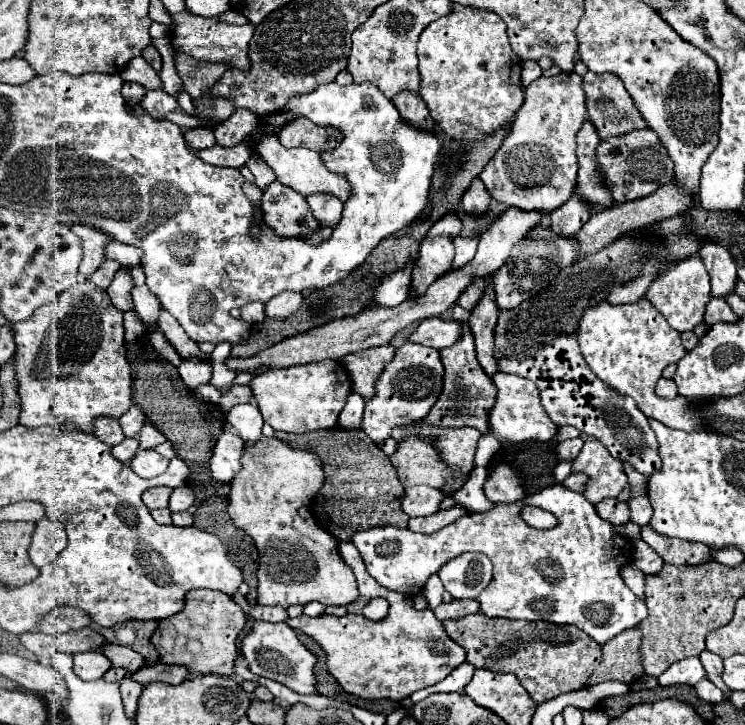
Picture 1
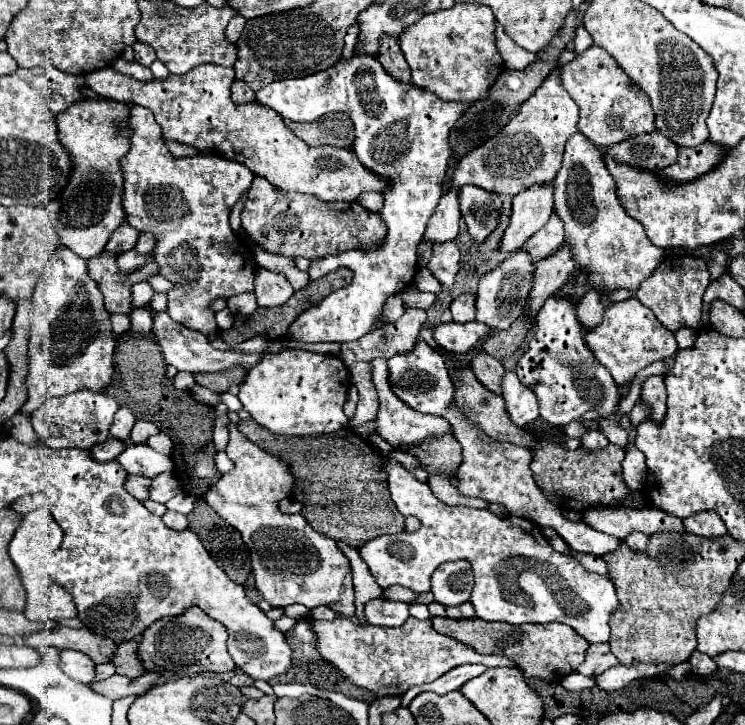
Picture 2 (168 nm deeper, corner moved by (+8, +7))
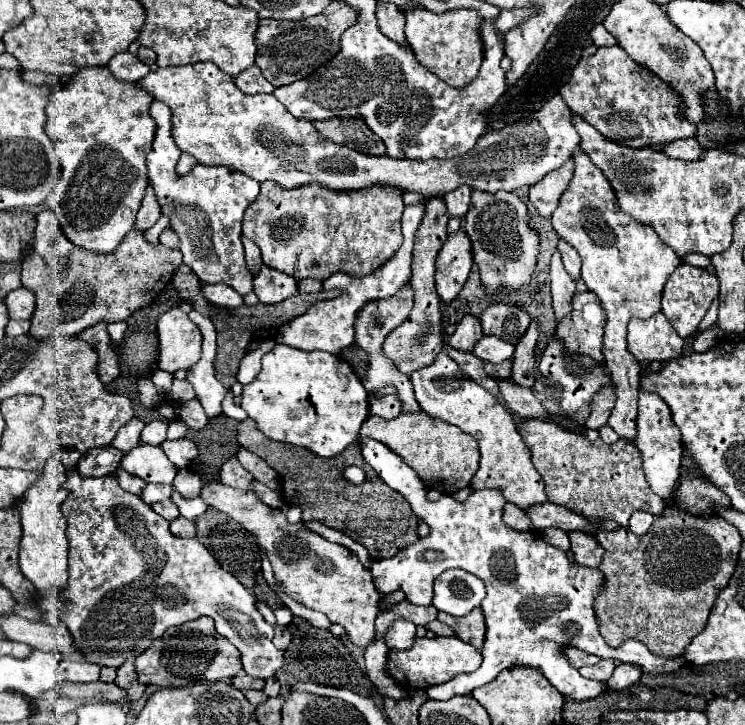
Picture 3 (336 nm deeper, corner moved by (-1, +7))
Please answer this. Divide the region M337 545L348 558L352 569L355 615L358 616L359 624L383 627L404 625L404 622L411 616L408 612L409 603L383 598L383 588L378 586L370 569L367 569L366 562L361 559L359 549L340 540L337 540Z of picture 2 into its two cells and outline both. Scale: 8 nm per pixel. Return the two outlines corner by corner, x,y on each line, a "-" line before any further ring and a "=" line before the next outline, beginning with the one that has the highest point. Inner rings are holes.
340,540
337,545
344,556
348,558
353,575
353,586
355,589
355,615
361,625
369,624
365,618
364,607
370,600
383,598
383,588
378,586
372,576
370,569
367,569
366,562
361,559
359,549
349,546
=
377,598
366,603
364,614
369,625
397,627
411,616
408,609
409,603

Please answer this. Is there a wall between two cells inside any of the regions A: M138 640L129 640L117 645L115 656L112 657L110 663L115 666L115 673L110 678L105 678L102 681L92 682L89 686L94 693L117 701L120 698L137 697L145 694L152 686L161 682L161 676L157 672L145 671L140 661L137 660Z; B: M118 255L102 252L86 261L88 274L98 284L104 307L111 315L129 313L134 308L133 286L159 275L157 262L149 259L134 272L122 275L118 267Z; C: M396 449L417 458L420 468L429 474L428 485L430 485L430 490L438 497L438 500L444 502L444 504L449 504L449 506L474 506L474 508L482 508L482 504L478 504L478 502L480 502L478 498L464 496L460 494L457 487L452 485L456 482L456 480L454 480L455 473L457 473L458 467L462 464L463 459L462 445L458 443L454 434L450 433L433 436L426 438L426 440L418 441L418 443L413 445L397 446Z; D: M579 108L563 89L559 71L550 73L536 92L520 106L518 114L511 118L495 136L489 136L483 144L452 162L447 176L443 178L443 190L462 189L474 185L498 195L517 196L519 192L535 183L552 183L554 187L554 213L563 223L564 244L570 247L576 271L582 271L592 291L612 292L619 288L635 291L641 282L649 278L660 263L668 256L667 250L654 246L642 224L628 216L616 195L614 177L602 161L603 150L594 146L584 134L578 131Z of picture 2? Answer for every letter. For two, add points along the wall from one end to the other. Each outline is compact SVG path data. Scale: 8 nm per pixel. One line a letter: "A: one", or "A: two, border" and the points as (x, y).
A: two, border (144, 670), (140, 676), (135, 678), (115, 673)
B: one
C: two, border (429, 475), (432, 473), (443, 473), (452, 483)
D: two, border (577, 131), (565, 142), (561, 165), (551, 182)

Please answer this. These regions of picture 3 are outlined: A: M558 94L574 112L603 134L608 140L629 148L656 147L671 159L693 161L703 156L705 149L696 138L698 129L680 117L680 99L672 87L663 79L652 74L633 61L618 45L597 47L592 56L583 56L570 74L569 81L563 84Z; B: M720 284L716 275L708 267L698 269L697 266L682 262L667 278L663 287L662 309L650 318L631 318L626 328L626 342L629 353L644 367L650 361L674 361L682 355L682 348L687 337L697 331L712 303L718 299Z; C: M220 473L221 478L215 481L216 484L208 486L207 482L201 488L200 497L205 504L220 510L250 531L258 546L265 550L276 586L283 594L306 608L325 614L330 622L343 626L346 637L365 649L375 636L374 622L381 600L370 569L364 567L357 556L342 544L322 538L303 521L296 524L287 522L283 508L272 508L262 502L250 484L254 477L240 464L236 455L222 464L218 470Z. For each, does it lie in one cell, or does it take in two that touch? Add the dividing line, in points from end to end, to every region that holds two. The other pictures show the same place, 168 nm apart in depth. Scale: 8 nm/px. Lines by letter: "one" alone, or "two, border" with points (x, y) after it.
A: two, border (695, 137), (677, 138), (658, 147)
B: two, border (659, 311), (665, 316), (676, 333), (684, 339)
C: two, border (217, 481), (240, 489), (251, 489)

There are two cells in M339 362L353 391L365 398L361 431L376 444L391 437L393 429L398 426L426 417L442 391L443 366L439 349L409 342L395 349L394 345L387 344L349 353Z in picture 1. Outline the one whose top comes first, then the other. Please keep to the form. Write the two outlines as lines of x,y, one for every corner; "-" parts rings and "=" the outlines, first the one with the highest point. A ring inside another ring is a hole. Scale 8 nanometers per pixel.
406,342
395,349
392,361
375,378
374,392
365,398
361,431
376,444
391,437
398,426
426,417
442,391
443,366
439,349
=
387,344
349,353
349,355
341,357
339,362
346,371
353,391
359,393
363,398
368,398
374,392
375,378
387,363
392,361
394,355
394,345

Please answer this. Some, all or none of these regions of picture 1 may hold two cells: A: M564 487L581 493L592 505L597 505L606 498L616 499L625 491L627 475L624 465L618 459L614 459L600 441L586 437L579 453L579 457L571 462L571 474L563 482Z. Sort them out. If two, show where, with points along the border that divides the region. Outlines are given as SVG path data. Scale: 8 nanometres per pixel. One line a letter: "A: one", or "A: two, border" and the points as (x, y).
A: two, border (571, 473), (580, 472), (586, 478), (584, 489), (580, 492)

